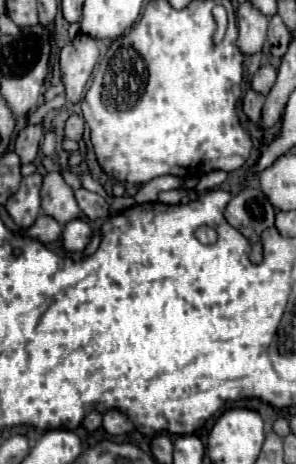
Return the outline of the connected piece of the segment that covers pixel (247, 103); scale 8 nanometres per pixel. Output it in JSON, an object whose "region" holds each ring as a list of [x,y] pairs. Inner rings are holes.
{"region":[[[247,90],[245,98],[243,98],[243,110],[245,110],[245,114],[247,114],[251,120],[257,122],[257,120],[261,118],[263,104],[265,104],[265,96],[261,96],[261,94],[255,92],[255,90]]]}

